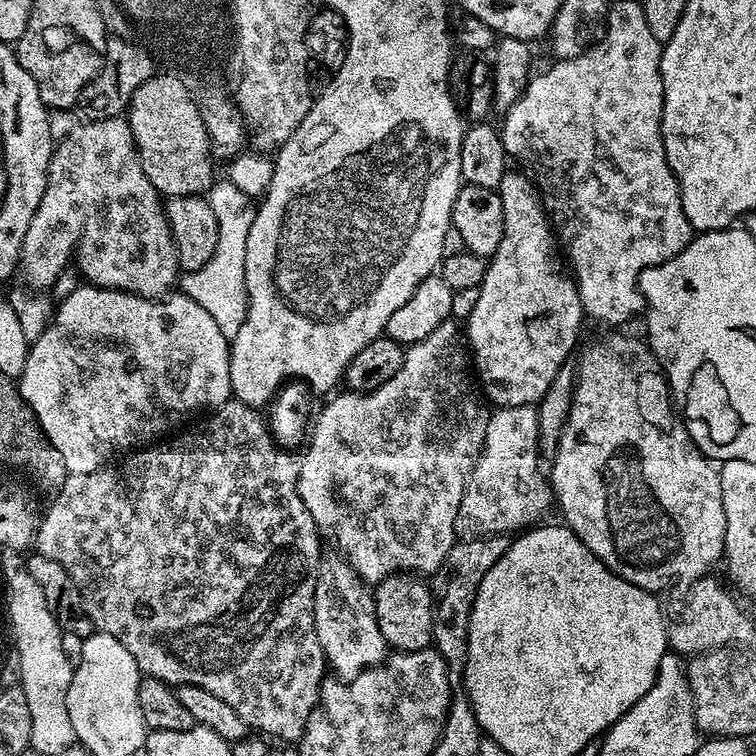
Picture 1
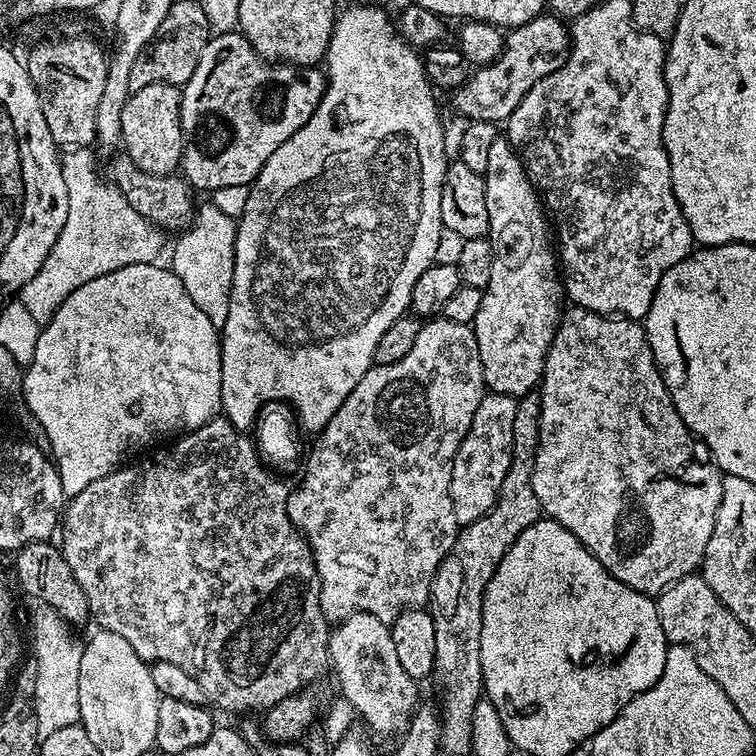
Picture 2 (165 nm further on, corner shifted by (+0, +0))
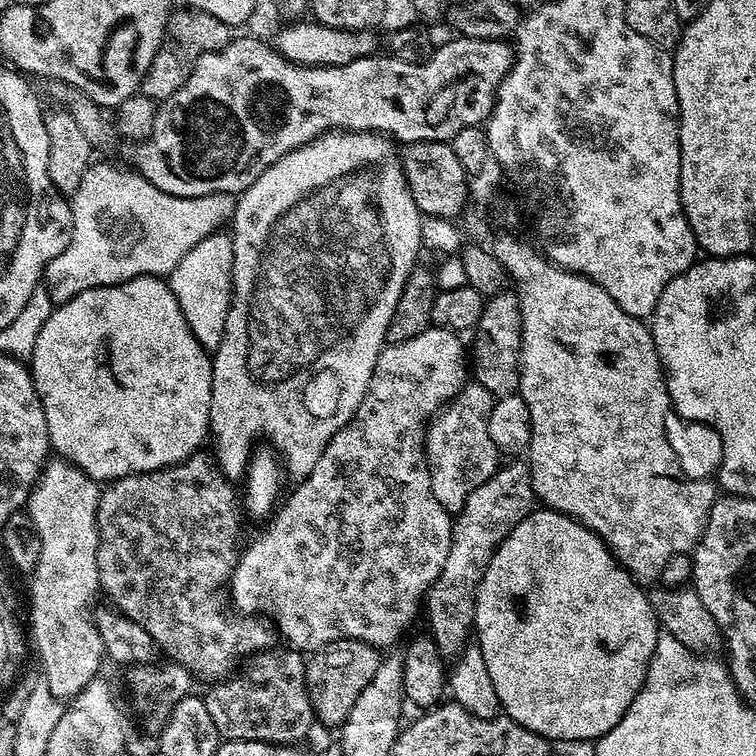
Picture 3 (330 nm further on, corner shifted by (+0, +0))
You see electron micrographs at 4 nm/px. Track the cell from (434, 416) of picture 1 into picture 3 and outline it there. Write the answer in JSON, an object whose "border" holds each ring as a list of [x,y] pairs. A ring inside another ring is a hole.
{"border":[[[430,326],[422,334],[418,334],[418,338],[410,338],[401,344],[388,344],[381,351],[374,366],[374,374],[370,378],[370,386],[350,422],[346,422],[346,426],[342,426],[342,430],[338,430],[338,434],[330,438],[326,450],[322,450],[322,458],[318,458],[314,470],[310,470],[307,478],[295,485],[292,497],[275,509],[274,515],[267,521],[268,529],[245,552],[243,549],[239,553],[230,581],[232,600],[236,603],[233,604],[235,611],[241,614],[267,614],[282,640],[288,643],[285,645],[289,649],[301,654],[311,654],[335,640],[361,640],[377,650],[388,650],[384,648],[390,647],[403,634],[419,608],[421,611],[428,589],[432,587],[446,562],[446,554],[452,541],[453,521],[448,509],[438,502],[437,491],[432,486],[428,457],[424,455],[424,437],[433,417],[469,383],[470,364],[466,359],[466,344],[460,340],[463,339],[449,328]]]}

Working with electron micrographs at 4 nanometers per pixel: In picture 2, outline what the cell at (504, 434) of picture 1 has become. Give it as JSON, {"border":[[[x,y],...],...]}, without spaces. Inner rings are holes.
{"border":[[[488,392],[482,398],[482,402],[478,402],[474,422],[470,422],[470,430],[466,430],[466,438],[462,438],[462,446],[458,446],[458,454],[454,454],[450,474],[450,498],[457,505],[462,506],[457,506],[454,510],[454,518],[457,522],[465,519],[464,508],[472,512],[467,514],[467,522],[478,522],[480,513],[491,510],[498,498],[502,478],[506,478],[506,470],[510,470],[516,401],[517,397],[514,396]]]}

